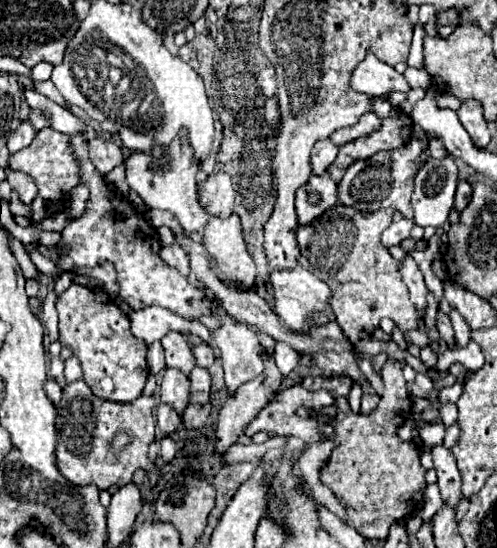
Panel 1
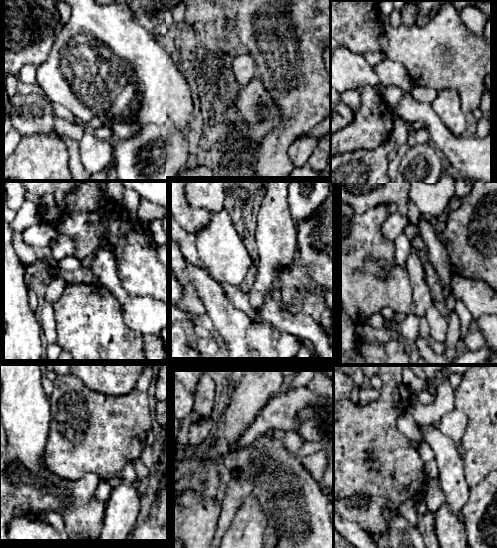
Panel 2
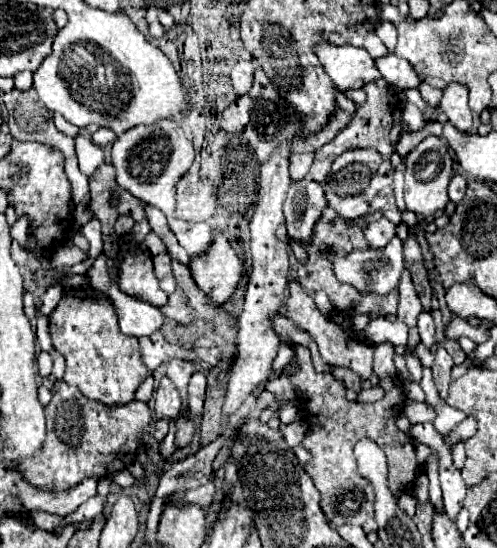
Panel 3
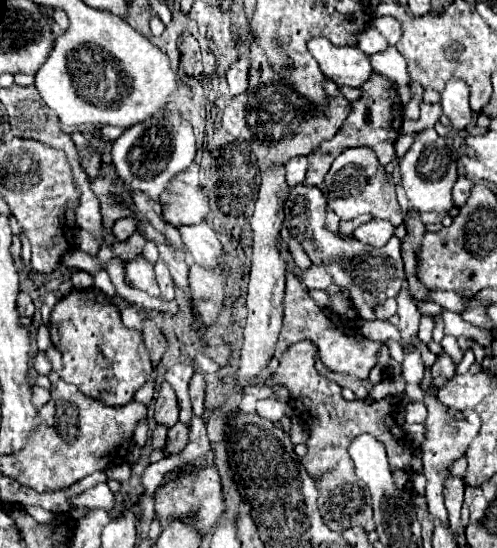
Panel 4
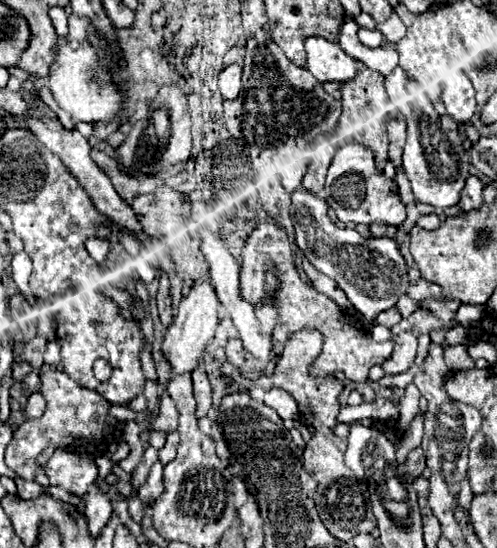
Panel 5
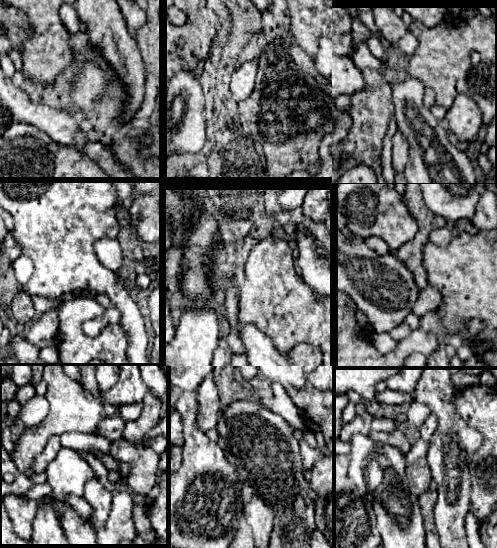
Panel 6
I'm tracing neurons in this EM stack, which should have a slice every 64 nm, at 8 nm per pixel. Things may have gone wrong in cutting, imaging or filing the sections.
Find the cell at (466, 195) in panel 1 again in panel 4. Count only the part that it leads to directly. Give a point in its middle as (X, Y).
(461, 191)

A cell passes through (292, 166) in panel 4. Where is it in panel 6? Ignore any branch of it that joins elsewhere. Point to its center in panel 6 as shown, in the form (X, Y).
(290, 199)

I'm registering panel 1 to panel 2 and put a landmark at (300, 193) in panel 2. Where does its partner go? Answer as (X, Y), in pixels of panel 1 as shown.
(307, 207)

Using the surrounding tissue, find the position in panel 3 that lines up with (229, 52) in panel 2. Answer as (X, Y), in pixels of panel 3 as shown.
(232, 60)

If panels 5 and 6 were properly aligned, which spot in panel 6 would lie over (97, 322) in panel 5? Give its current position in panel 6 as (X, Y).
(93, 326)

